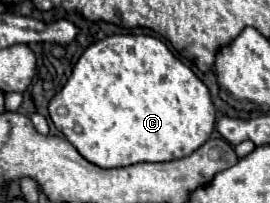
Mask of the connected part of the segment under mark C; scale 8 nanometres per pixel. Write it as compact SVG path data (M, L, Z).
M112 35L112 37L106 37L94 45L90 45L82 57L78 59L74 71L72 71L72 77L68 77L66 85L62 87L62 91L58 91L50 105L48 105L48 111L50 111L50 117L52 117L52 123L54 127L66 137L68 143L72 143L76 147L76 151L90 163L102 167L102 169L114 169L114 167L128 167L128 165L134 165L134 163L162 163L162 161L174 161L174 159L182 159L190 153L194 153L200 145L204 145L214 129L214 119L216 119L216 111L214 111L214 105L212 105L212 99L210 99L210 91L208 87L192 73L190 67L186 67L182 61L178 61L170 49L156 37L152 35Z

